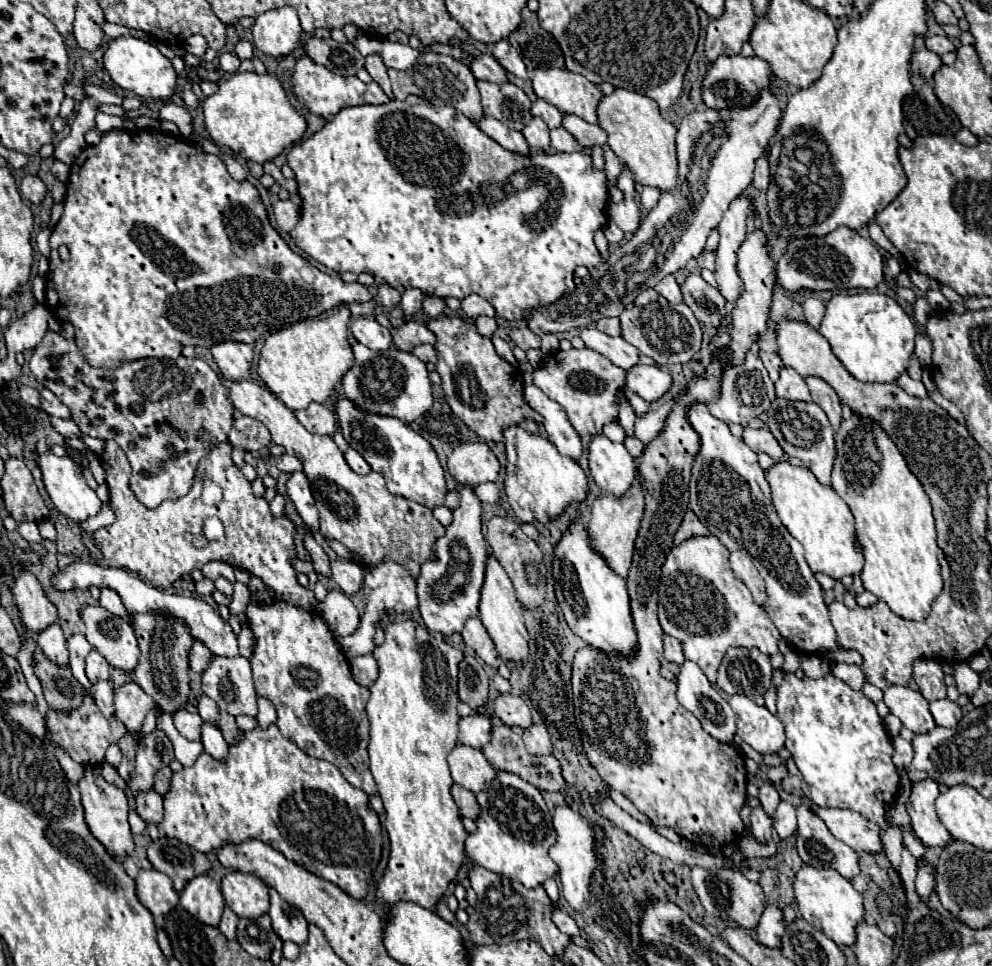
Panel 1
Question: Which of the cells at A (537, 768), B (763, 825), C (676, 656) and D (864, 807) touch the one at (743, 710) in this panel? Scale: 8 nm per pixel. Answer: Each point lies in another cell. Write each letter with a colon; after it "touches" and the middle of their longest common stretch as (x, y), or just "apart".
A: apart
B: apart
C: apart
D: touches (784, 728)

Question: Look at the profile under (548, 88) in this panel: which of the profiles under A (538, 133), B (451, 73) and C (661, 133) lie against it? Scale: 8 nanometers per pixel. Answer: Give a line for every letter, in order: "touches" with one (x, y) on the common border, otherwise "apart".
A: apart
B: apart
C: touches (597, 107)

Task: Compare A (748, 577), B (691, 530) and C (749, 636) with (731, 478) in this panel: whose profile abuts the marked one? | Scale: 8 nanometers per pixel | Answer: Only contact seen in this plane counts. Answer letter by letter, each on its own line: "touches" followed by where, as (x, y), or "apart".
A: touches (757, 570)
B: touches (700, 520)
C: touches (772, 622)

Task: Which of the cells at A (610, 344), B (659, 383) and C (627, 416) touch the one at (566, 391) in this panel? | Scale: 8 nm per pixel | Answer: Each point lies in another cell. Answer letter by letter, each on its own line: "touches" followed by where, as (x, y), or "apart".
A: touches (606, 357)
B: touches (625, 380)
C: touches (619, 406)

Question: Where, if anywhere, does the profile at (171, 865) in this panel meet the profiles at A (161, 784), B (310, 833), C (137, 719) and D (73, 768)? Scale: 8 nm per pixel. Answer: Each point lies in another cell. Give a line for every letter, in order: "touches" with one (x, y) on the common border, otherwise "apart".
A: apart
B: touches (186, 843)
C: apart
D: apart

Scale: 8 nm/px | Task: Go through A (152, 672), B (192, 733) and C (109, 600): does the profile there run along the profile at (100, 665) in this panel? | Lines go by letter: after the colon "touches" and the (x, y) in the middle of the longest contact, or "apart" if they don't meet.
A: apart
B: apart
C: apart

